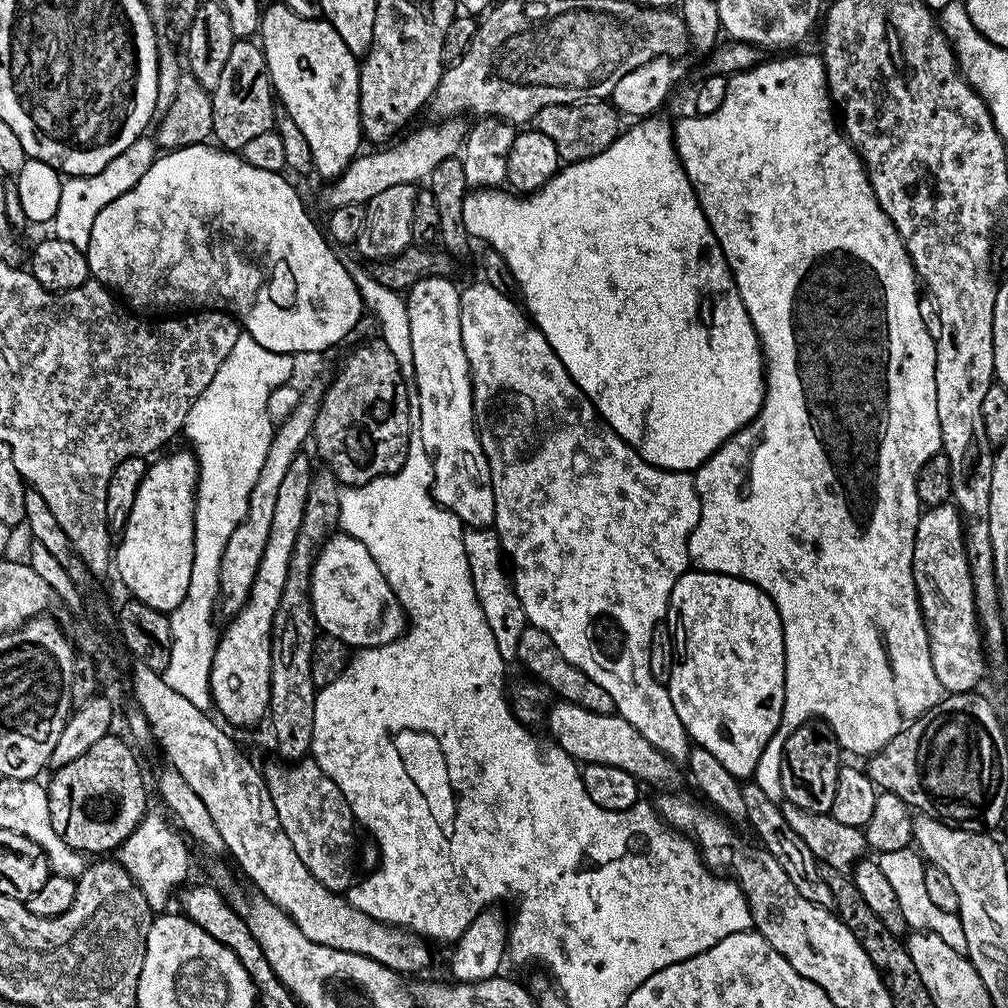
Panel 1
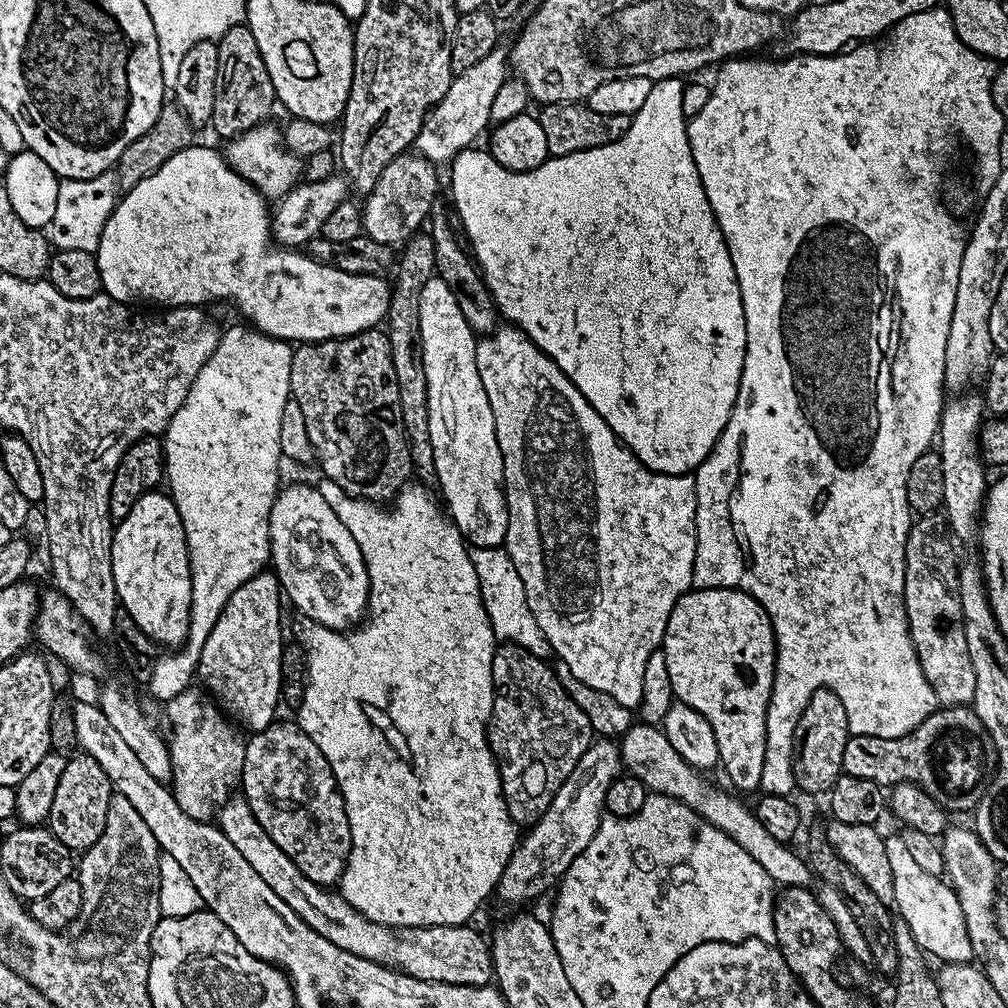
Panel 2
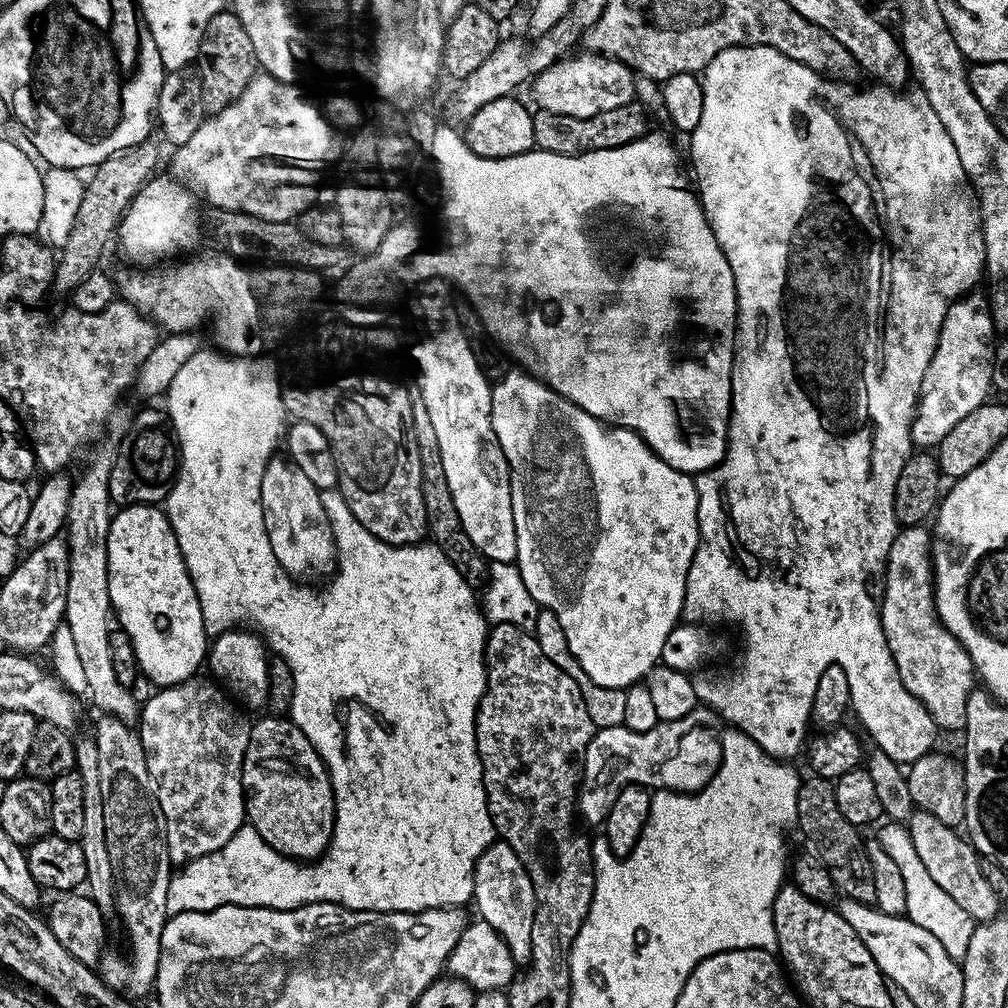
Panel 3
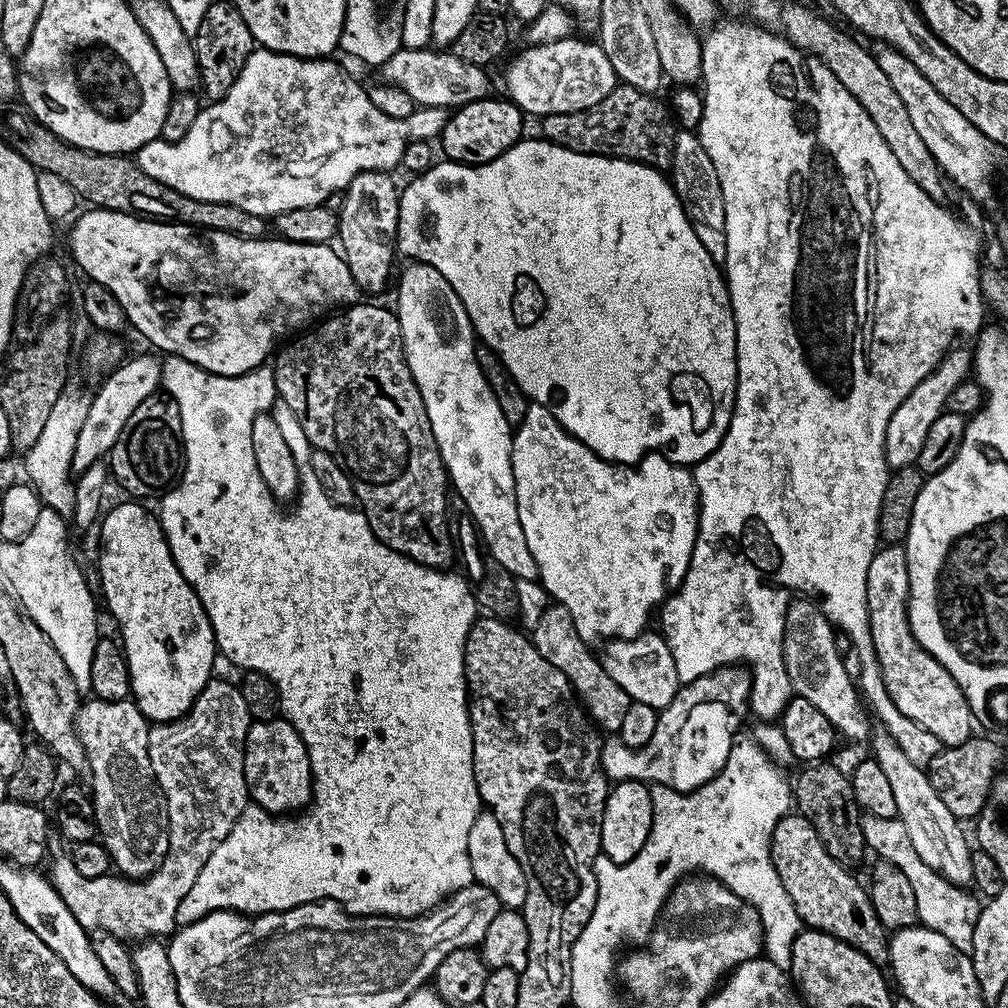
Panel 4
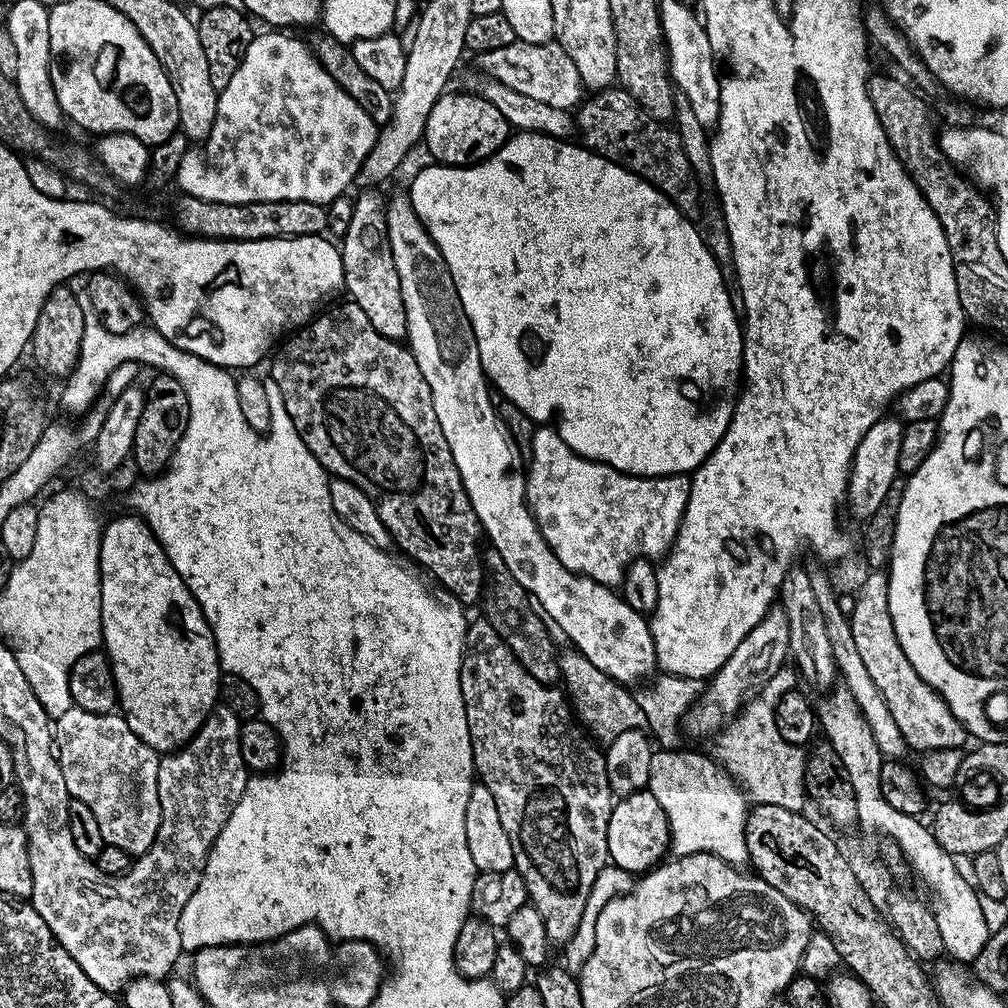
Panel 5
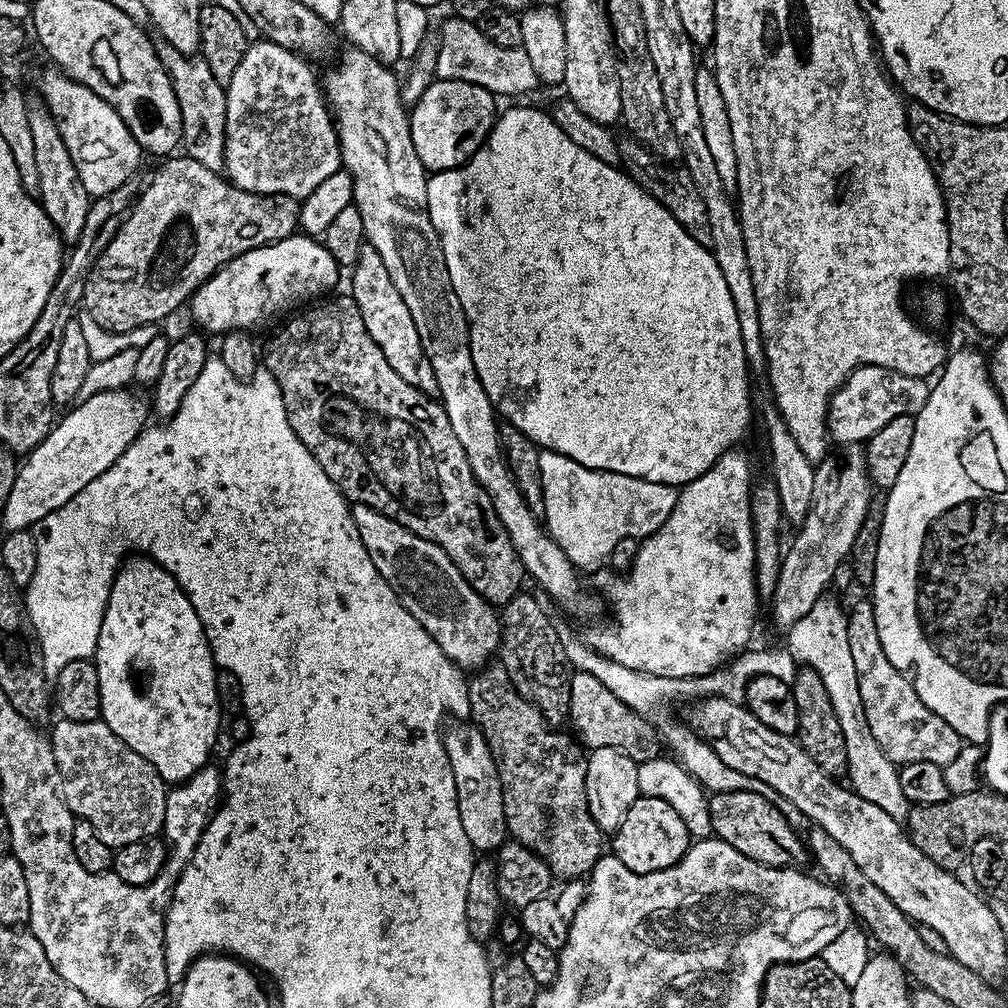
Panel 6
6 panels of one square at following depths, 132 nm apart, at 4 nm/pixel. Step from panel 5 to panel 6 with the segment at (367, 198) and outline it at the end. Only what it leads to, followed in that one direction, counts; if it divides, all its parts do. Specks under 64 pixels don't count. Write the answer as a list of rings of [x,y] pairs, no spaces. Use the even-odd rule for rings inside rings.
[[[367,242],[362,245],[360,256],[356,263],[351,265],[350,272],[352,272],[352,289],[350,289],[352,300],[362,314],[362,322],[370,338],[374,338],[386,362],[390,362],[394,374],[398,374],[402,382],[410,382],[410,386],[425,392],[430,397],[435,397],[438,393],[438,378],[434,378],[434,366],[430,366],[430,358],[426,358],[422,350],[422,338],[418,338],[418,326],[409,308],[406,307],[406,302],[402,302],[402,294],[398,294],[398,286],[394,286],[394,282],[390,279],[378,250],[374,250],[374,246]]]

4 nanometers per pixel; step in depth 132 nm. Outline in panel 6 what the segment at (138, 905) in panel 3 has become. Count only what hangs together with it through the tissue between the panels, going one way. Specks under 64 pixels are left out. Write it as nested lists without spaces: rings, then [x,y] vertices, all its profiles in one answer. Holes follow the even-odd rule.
[[[60,718],[57,721],[50,731],[50,739],[60,775],[60,792],[73,817],[90,822],[97,836],[113,850],[157,835],[164,826],[168,797],[164,779],[158,770],[154,770],[142,754],[130,750],[130,746],[126,746],[126,742],[122,742],[122,738],[118,738],[118,734],[114,734],[114,730],[110,730],[110,726],[106,726],[101,719],[74,722]]]

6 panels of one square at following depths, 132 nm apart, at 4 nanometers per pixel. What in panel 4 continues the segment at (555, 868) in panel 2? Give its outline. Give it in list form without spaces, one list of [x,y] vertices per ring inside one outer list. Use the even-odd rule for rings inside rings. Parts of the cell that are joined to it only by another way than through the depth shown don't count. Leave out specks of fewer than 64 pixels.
[[[740,666],[721,668],[683,685],[674,702],[659,713],[657,728],[645,745],[633,746],[620,738],[603,741],[600,765],[605,776],[612,782],[643,780],[676,792],[692,792],[706,777],[714,778],[724,769],[734,743],[728,724],[740,724],[749,715],[751,695],[752,673]]]

